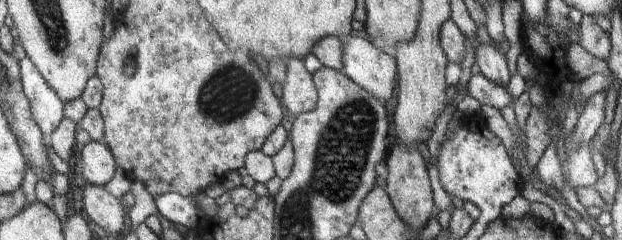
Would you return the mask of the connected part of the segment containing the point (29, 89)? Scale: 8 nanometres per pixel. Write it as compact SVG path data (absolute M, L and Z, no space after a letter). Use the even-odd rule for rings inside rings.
M27 57L19 61L24 95L28 98L34 121L49 143L50 134L64 118L63 103L44 81L40 72Z

